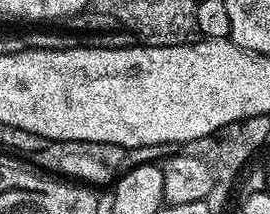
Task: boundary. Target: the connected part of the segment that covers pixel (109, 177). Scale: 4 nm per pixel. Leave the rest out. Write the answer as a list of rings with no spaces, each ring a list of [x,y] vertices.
[[[51,141],[42,146],[42,149],[34,151],[33,158],[31,158],[32,164],[38,170],[86,187],[112,186],[125,170],[132,169],[134,165],[163,163],[168,157],[173,157],[179,152],[178,146],[175,145],[124,149],[111,143],[91,143],[90,141]]]

